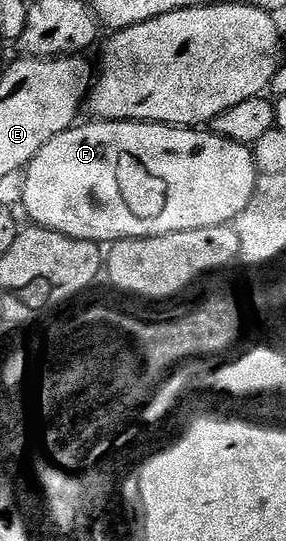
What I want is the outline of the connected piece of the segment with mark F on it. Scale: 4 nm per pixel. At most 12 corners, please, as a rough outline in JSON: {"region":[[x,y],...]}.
{"region":[[78,123],[24,170],[34,226],[112,243],[228,225],[250,146]]}

